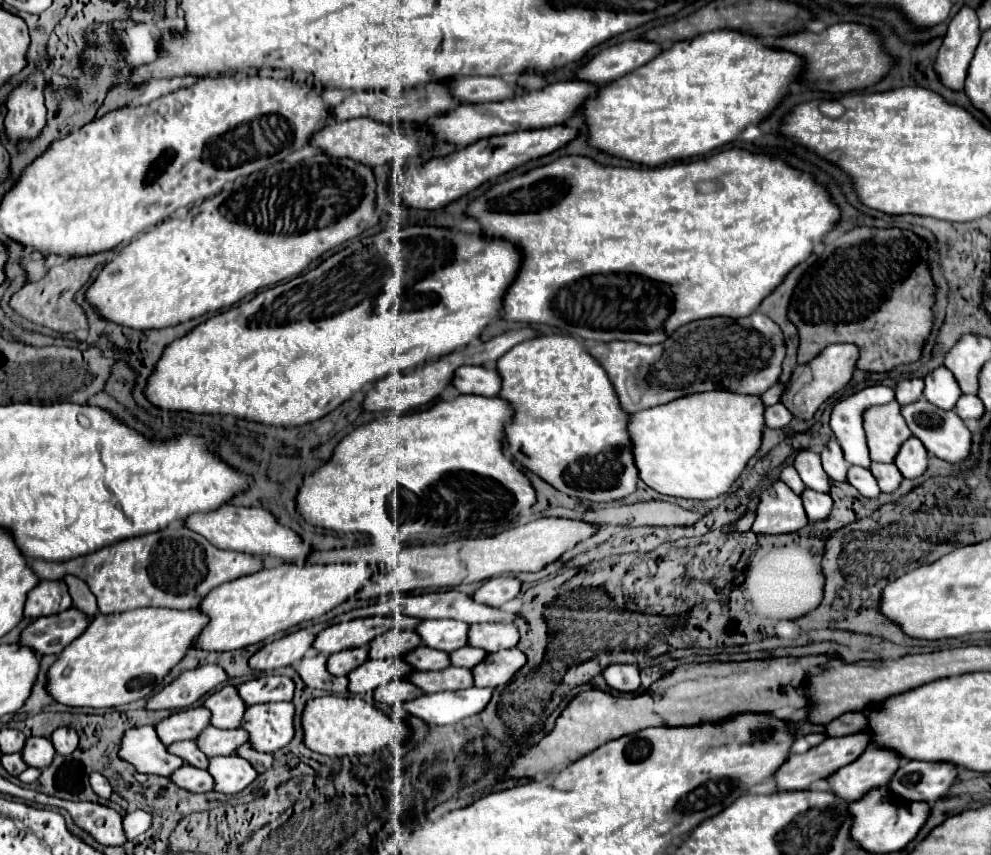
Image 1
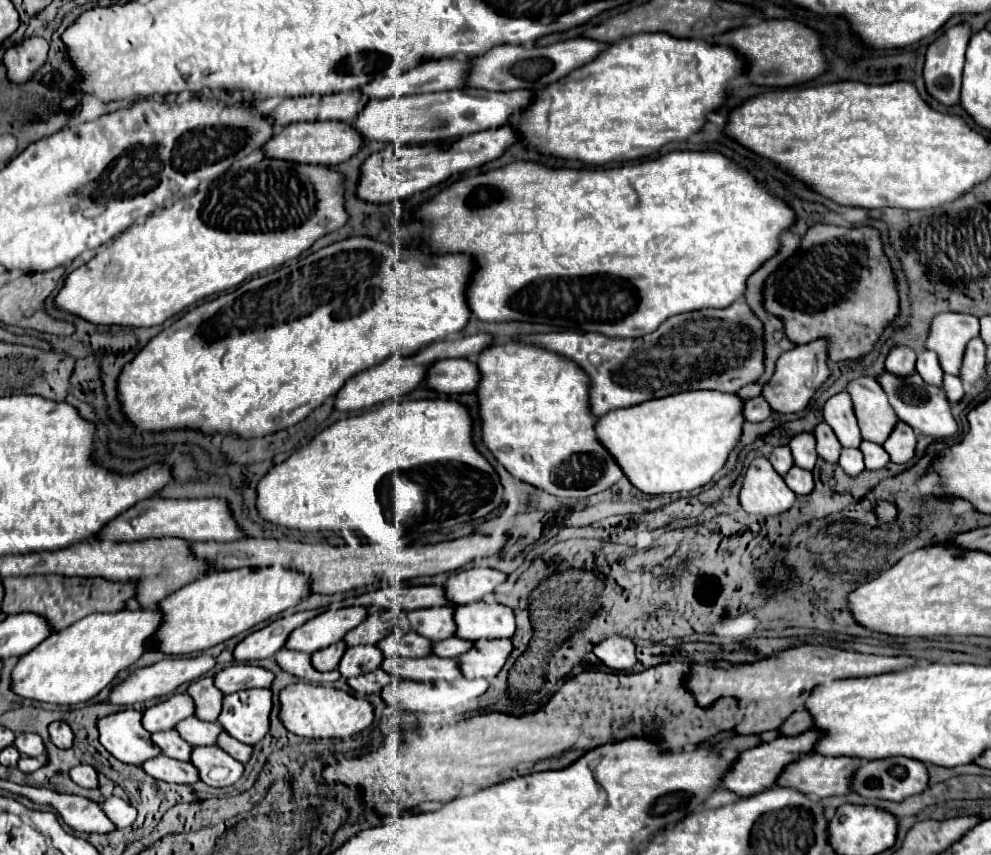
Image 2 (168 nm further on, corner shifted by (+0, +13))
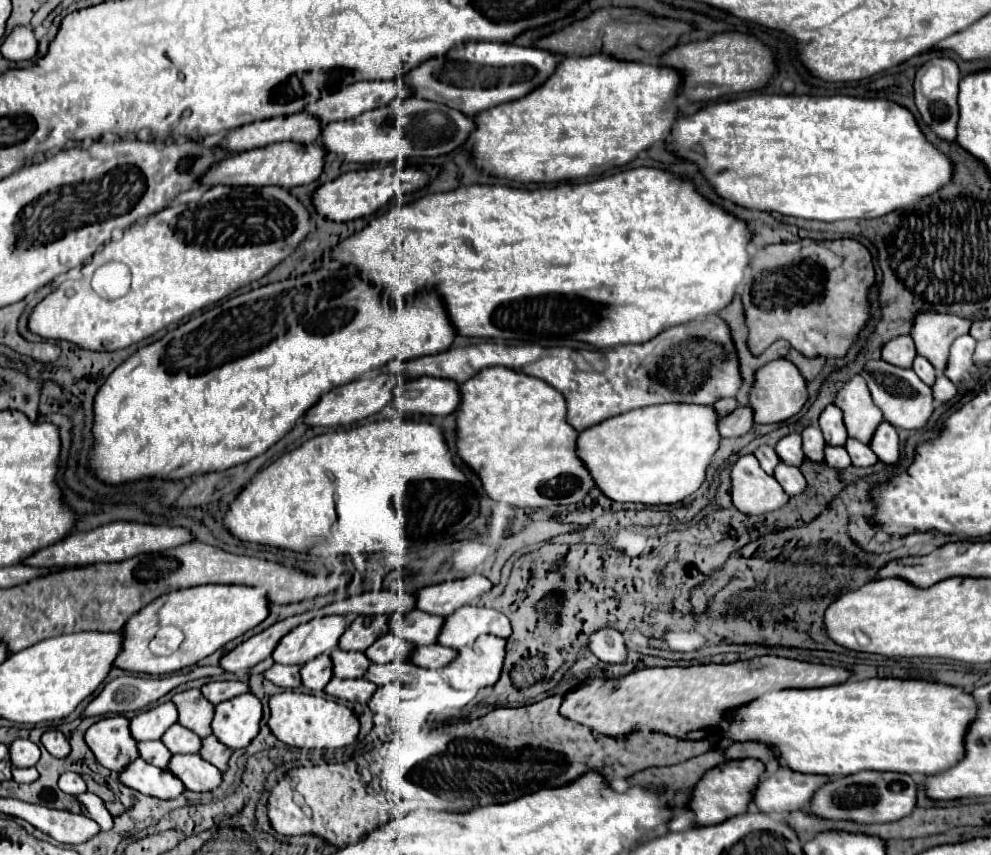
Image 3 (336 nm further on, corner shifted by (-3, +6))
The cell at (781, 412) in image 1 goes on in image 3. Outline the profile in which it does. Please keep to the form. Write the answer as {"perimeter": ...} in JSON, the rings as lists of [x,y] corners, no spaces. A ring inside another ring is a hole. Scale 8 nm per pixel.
{"perimeter":[[[738,406],[728,416],[722,416],[722,422],[720,422],[720,430],[724,438],[744,436],[752,430],[752,426],[754,426],[754,412],[750,406]]]}

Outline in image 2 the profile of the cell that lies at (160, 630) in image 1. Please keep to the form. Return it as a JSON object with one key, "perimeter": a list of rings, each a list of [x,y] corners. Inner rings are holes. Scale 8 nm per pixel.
{"perimeter":[[[155,609],[87,615],[19,657],[11,671],[11,691],[21,699],[35,699],[39,703],[67,707],[85,703],[107,687],[119,671],[127,671],[147,651],[147,641],[153,637],[159,623],[161,615]]]}

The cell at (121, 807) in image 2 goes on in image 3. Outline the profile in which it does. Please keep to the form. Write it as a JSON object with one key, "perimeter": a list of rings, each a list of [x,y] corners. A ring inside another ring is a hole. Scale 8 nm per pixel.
{"perimeter":[[[84,792],[84,794],[78,796],[78,800],[80,800],[80,804],[82,804],[82,812],[84,812],[86,816],[94,818],[94,820],[102,826],[104,832],[108,832],[108,830],[114,828],[114,816],[106,810],[104,802],[102,802],[96,794]]]}

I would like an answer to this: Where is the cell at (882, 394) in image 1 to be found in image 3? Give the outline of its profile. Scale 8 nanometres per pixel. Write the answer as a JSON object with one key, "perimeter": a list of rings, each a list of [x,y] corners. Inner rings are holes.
{"perimeter":[[[834,404],[826,406],[820,414],[820,428],[824,432],[826,444],[830,446],[844,446],[848,440],[848,430],[842,422],[842,410]]]}

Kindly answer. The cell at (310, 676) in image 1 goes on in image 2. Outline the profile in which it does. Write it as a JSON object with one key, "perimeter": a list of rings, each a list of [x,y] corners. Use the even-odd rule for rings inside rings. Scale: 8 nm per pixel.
{"perimeter":[[[289,649],[277,651],[275,653],[275,663],[283,671],[287,671],[287,673],[303,679],[303,681],[311,681],[311,683],[333,683],[341,677],[337,671],[327,671],[327,673],[315,671],[313,665],[311,665],[309,655],[299,653],[299,651],[289,651]]]}

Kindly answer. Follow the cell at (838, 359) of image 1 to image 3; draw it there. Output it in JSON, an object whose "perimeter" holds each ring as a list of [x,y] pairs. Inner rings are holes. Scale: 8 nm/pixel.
{"perimeter":[[[786,358],[772,360],[756,372],[756,382],[754,382],[754,388],[750,390],[750,406],[756,414],[758,424],[772,424],[772,420],[784,422],[796,416],[806,404],[806,400],[808,400],[808,382],[800,374],[796,364],[792,364],[790,360]]]}

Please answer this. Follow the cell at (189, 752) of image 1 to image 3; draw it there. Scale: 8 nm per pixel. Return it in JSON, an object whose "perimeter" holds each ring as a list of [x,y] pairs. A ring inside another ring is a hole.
{"perimeter":[[[160,740],[140,742],[138,748],[140,748],[140,758],[146,758],[148,762],[152,762],[158,768],[166,768],[172,758],[172,752]]]}

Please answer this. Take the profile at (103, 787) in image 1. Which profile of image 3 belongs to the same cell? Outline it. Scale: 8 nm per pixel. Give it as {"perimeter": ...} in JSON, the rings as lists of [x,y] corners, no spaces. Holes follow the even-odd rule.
{"perimeter":[[[64,772],[60,776],[60,780],[58,780],[58,786],[66,794],[82,794],[82,792],[86,792],[86,782],[76,772]]]}

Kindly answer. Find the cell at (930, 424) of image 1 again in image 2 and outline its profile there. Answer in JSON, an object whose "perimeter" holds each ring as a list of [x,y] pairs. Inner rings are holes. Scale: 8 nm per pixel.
{"perimeter":[[[883,371],[877,377],[877,381],[883,387],[883,391],[887,393],[895,415],[903,423],[907,423],[915,433],[923,433],[923,435],[937,437],[937,439],[951,437],[957,433],[957,423],[951,415],[951,405],[949,405],[945,393],[939,387],[931,387],[929,383],[923,383],[919,373],[913,373],[909,377],[897,377],[897,375],[891,375],[889,371]]]}

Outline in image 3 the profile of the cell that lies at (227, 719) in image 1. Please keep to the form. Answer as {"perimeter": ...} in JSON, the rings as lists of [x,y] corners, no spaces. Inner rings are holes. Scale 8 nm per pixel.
{"perimeter":[[[184,690],[174,694],[172,702],[178,706],[178,722],[206,738],[212,734],[212,718],[214,718],[214,704],[208,702],[200,690]]]}

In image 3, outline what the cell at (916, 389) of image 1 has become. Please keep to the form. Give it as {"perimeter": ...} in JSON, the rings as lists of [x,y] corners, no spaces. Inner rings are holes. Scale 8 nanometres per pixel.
{"perimeter":[[[910,336],[894,338],[886,342],[882,348],[882,360],[898,368],[912,368],[914,358],[916,358],[916,346]]]}

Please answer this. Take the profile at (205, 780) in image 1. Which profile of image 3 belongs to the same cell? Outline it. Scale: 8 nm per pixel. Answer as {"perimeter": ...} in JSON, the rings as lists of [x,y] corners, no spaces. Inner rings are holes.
{"perimeter":[[[138,758],[126,770],[120,772],[120,782],[124,782],[126,786],[130,786],[146,796],[178,798],[186,790],[182,780],[178,776],[174,776],[170,770],[156,768],[142,758]]]}

